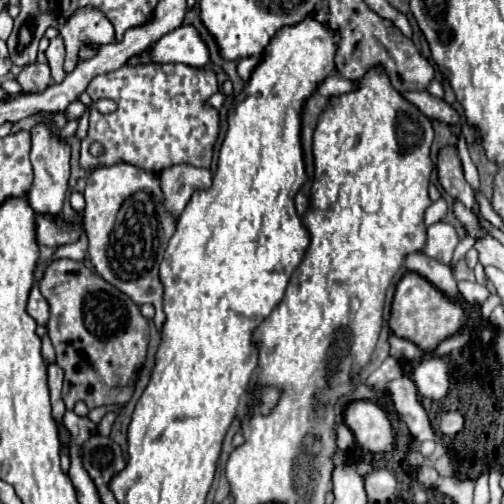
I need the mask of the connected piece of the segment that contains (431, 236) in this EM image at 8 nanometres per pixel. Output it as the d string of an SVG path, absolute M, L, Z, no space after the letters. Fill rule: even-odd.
M436 222L436 224L432 224L428 228L428 240L426 240L424 252L430 258L436 258L436 260L440 260L444 264L450 264L454 248L456 248L458 242L460 242L460 238L458 238L452 224Z

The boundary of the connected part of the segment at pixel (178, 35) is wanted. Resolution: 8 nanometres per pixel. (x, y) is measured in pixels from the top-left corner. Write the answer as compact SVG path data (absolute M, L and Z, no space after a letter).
M180 26L172 32L168 32L166 36L162 36L148 50L144 50L144 52L132 56L132 60L128 60L130 66L150 64L150 62L158 62L158 64L180 62L186 66L202 68L204 64L210 62L210 56L208 56L208 48L200 40L198 32L192 26Z

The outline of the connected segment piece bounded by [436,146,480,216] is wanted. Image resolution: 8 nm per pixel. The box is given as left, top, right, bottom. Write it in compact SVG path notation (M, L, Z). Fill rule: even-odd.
M444 146L438 152L436 172L438 172L440 188L446 194L450 194L452 198L458 198L460 202L464 202L468 208L472 208L480 216L478 202L474 198L474 190L464 180L464 170L462 170L462 162L460 162L456 146Z

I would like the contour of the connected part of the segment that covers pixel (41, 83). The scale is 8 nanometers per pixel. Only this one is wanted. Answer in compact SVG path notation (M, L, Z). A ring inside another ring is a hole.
M38 62L28 64L22 68L16 80L24 88L24 92L42 92L50 84L50 68L48 64L38 64Z

